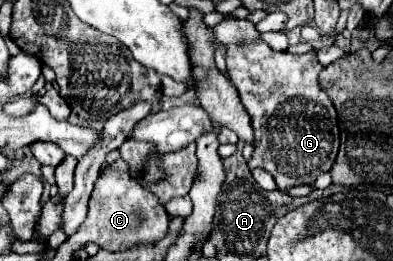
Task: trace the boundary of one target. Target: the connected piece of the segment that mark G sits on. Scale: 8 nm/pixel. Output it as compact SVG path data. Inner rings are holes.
M229 18L213 26L213 32L215 44L227 46L227 74L239 90L241 102L255 128L255 152L249 168L265 168L281 190L311 184L329 172L339 150L339 126L337 112L317 82L323 66L315 52L275 52L259 40L249 20ZM237 42L245 42L245 46L239 48Z

